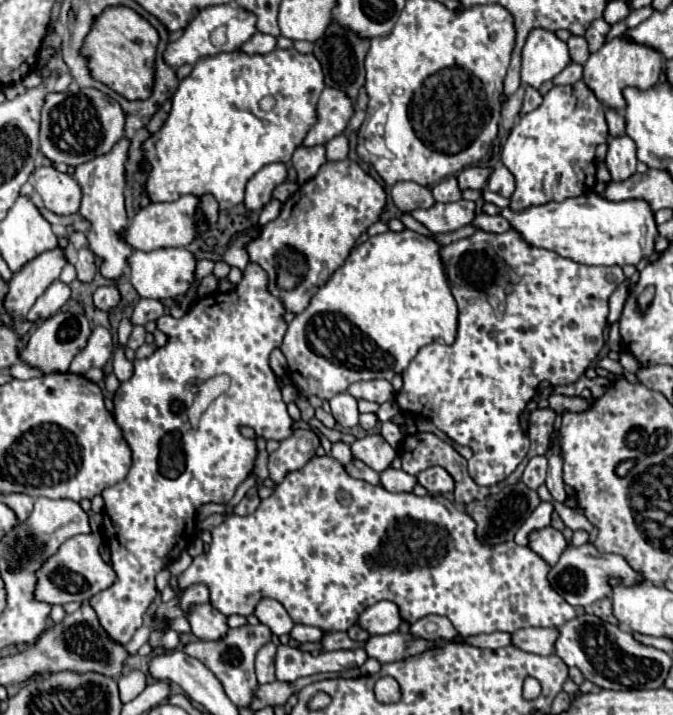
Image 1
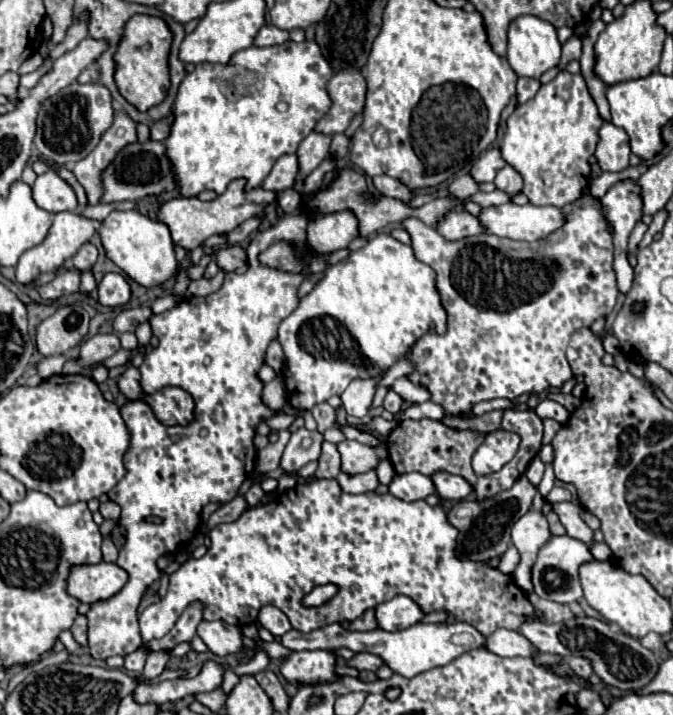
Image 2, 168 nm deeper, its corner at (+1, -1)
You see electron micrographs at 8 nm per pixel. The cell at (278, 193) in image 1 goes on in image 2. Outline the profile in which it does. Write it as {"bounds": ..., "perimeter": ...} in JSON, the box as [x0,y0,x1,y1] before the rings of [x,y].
{"bounds":[159,180,275,250],"perimeter":[[[233,180],[221,196],[217,196],[211,202],[201,202],[199,198],[175,198],[169,200],[161,206],[159,210],[159,220],[165,222],[171,230],[173,242],[177,246],[183,246],[185,250],[193,250],[201,246],[209,236],[213,234],[227,234],[247,218],[257,216],[267,204],[275,200],[275,192],[263,190],[263,188],[251,188],[249,192],[245,190],[245,180]]]}

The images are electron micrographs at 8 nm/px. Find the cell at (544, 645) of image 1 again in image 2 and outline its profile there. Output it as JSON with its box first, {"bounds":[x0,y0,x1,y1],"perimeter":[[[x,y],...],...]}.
{"bounds":[483,628,537,656],"perimeter":[[[499,628],[499,632],[485,636],[483,648],[495,652],[497,656],[531,656],[533,652],[537,652],[527,638],[523,638],[515,630],[505,628]]]}

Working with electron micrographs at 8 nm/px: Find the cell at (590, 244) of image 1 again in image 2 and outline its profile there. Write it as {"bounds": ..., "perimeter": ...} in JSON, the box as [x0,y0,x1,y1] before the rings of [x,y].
{"bounds":[479,204,563,240],"perimeter":[[[501,204],[481,208],[479,222],[487,234],[495,234],[511,240],[539,240],[549,236],[553,230],[563,226],[563,212],[555,206],[535,206],[535,204]]]}

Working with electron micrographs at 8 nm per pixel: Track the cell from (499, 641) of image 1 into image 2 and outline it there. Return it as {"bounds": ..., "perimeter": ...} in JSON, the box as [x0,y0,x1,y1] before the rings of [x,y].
{"bounds":[279,622,485,678],"perimeter":[[[419,622],[411,628],[399,630],[399,632],[387,632],[387,630],[371,630],[371,632],[349,632],[341,624],[329,624],[325,628],[313,630],[309,634],[303,634],[299,630],[289,630],[287,634],[281,636],[279,640],[287,650],[337,650],[337,648],[349,648],[353,652],[371,652],[381,656],[387,666],[405,676],[413,678],[419,672],[431,670],[435,666],[445,666],[457,656],[481,648],[485,644],[485,638],[481,632],[477,632],[471,624],[467,622],[443,622],[443,624],[427,624]]]}

